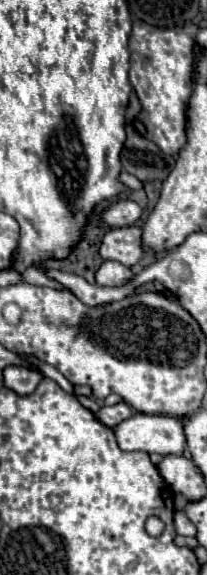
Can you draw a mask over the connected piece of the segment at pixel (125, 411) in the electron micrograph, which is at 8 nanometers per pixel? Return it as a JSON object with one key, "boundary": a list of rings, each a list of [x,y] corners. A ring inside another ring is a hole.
{"boundary":[[[117,403],[117,405],[113,405],[113,407],[107,407],[107,405],[103,405],[97,413],[97,419],[101,421],[101,423],[105,423],[107,427],[115,427],[117,423],[121,423],[123,419],[127,419],[127,417],[131,417],[133,415],[133,411],[131,411],[131,407],[127,405],[127,403]]]}

